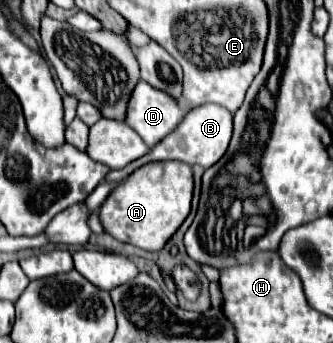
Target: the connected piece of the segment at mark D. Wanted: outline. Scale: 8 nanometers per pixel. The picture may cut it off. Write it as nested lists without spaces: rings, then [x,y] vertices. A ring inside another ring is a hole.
[[[141,80],[131,94],[125,122],[149,148],[153,148],[169,136],[183,118],[185,110],[175,98],[169,98],[163,90],[157,90]]]

